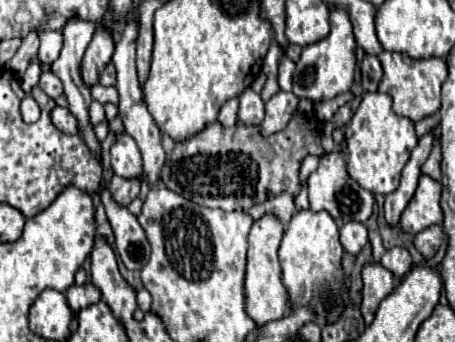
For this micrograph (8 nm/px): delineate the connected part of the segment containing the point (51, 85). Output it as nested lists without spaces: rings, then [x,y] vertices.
[[[49,70],[41,74],[41,78],[39,78],[39,88],[41,88],[47,96],[51,96],[51,98],[57,98],[57,96],[63,94],[63,84],[61,84],[59,78],[57,78],[55,74],[51,74]]]

